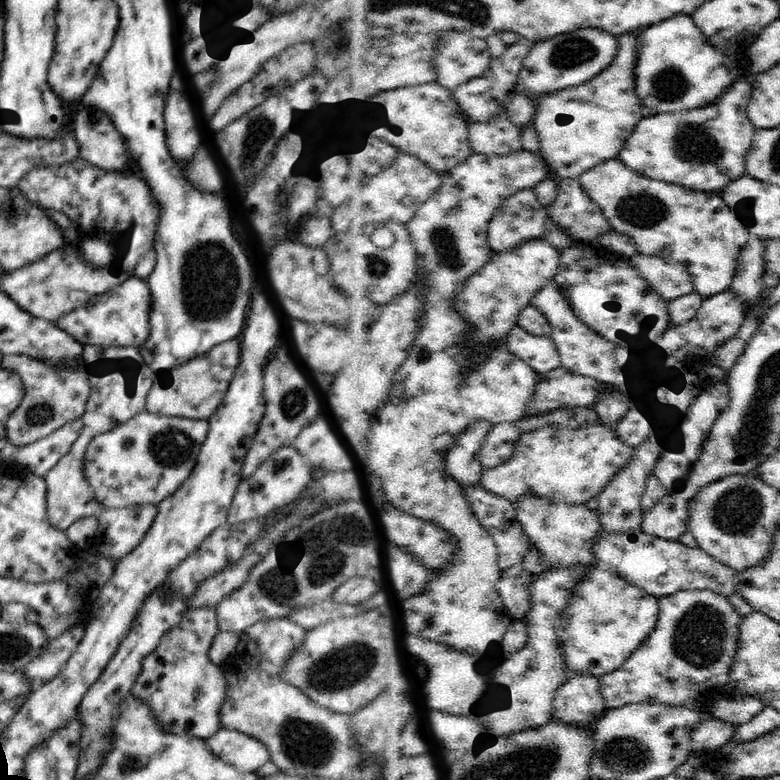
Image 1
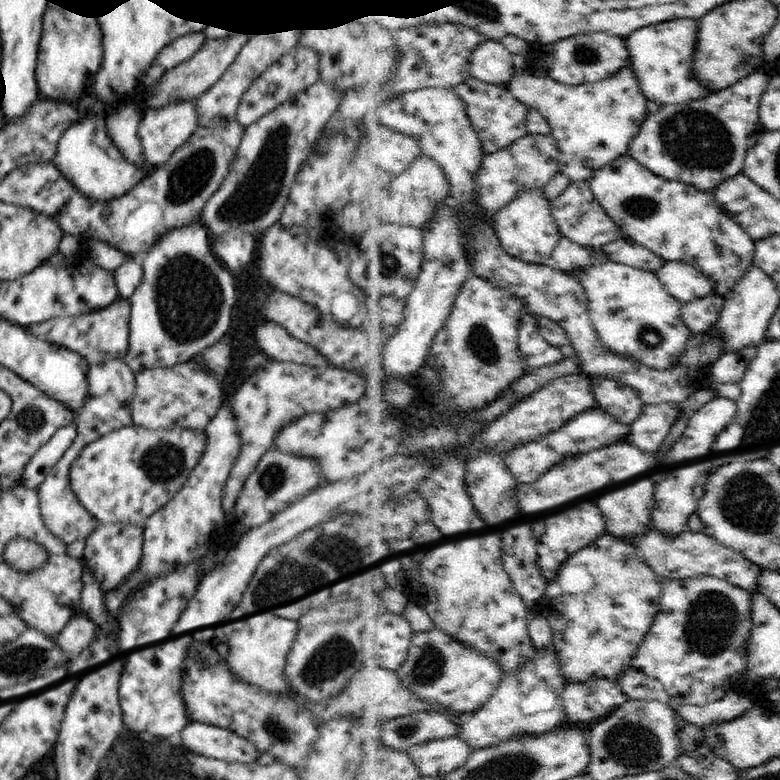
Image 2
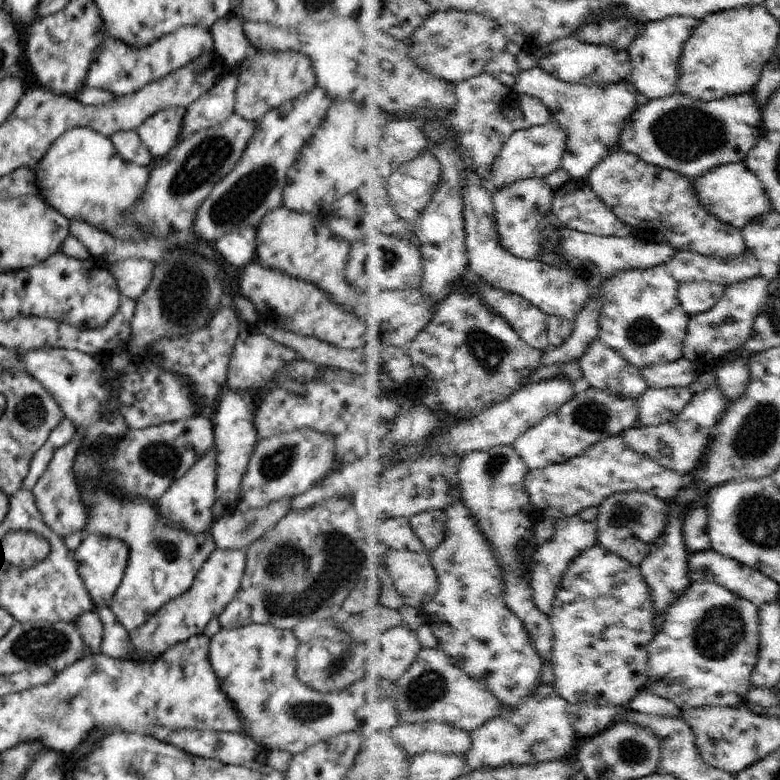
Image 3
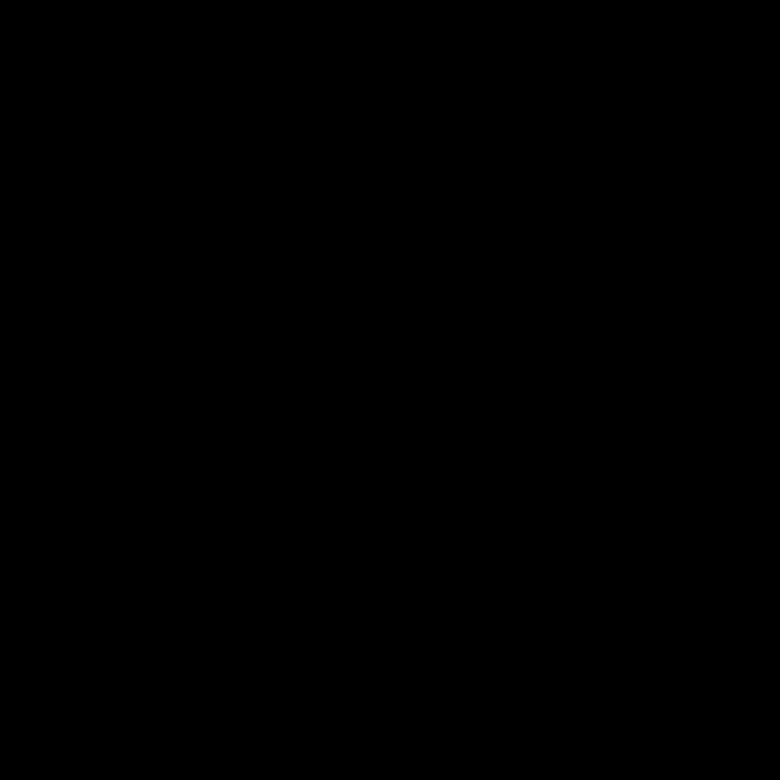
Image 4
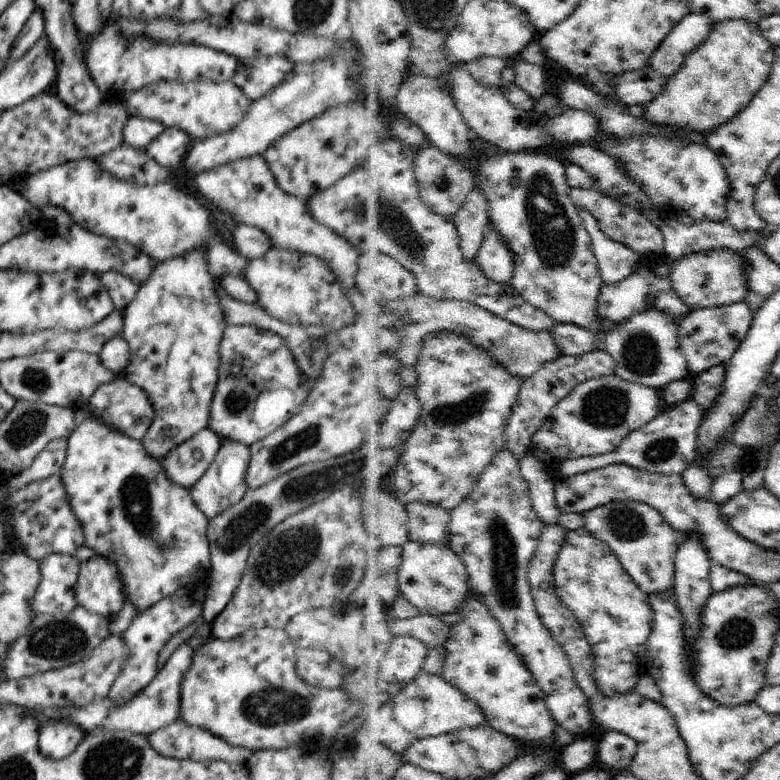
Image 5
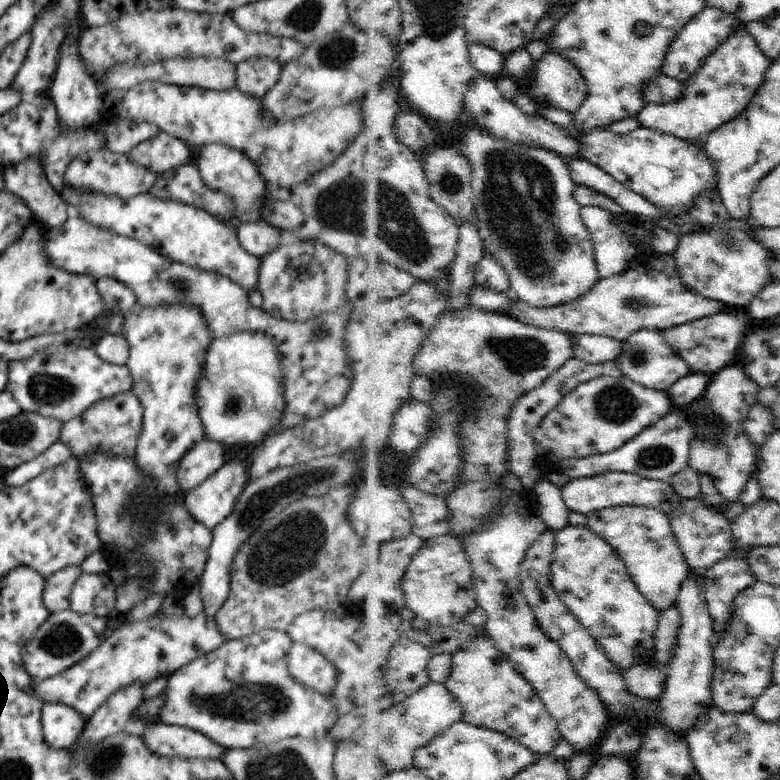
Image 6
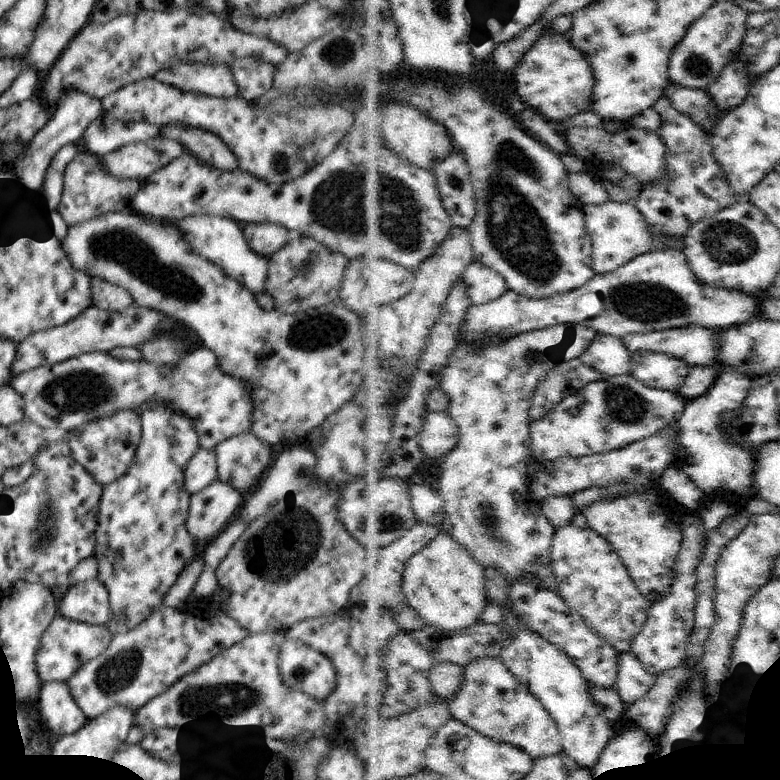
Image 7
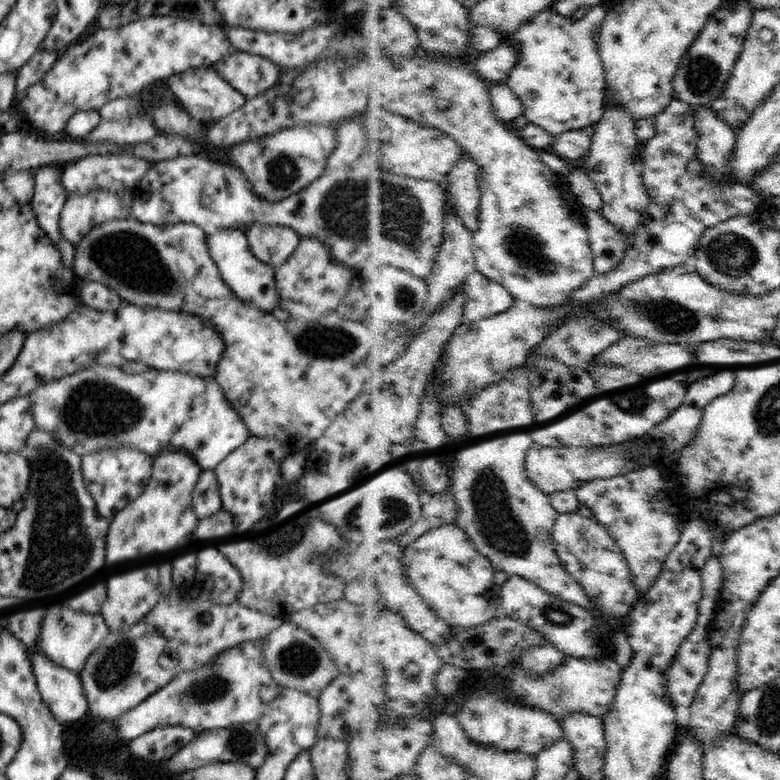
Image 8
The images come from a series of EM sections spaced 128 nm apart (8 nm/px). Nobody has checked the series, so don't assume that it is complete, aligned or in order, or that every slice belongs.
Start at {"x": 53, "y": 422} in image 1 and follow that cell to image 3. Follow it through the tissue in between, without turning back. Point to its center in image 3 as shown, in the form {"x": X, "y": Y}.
{"x": 31, "y": 414}

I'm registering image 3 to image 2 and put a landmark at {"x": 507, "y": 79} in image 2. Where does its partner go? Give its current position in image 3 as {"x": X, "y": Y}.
{"x": 506, "y": 77}

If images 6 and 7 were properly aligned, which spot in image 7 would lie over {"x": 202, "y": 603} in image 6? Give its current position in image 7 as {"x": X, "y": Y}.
{"x": 202, "y": 603}

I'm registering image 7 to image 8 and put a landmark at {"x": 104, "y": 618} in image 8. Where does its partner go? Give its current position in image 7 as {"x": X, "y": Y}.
{"x": 109, "y": 634}

